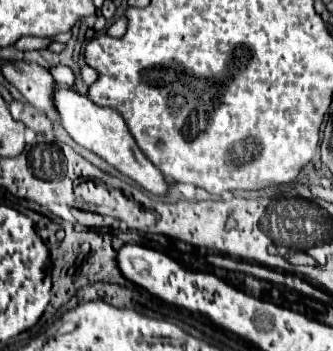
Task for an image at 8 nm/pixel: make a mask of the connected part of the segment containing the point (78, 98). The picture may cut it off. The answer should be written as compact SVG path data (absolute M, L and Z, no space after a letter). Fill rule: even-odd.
M55 86L53 94L51 94L51 100L53 100L53 106L59 114L59 120L61 120L63 128L69 132L69 136L79 146L95 152L97 156L107 160L111 166L115 166L121 174L133 178L135 182L139 182L145 190L149 190L153 194L163 194L167 190L165 176L139 150L139 146L133 140L133 136L131 136L125 120L121 118L121 114L117 114L113 108L101 108L95 102L91 102L89 96L83 96L77 90L65 88L65 86Z

